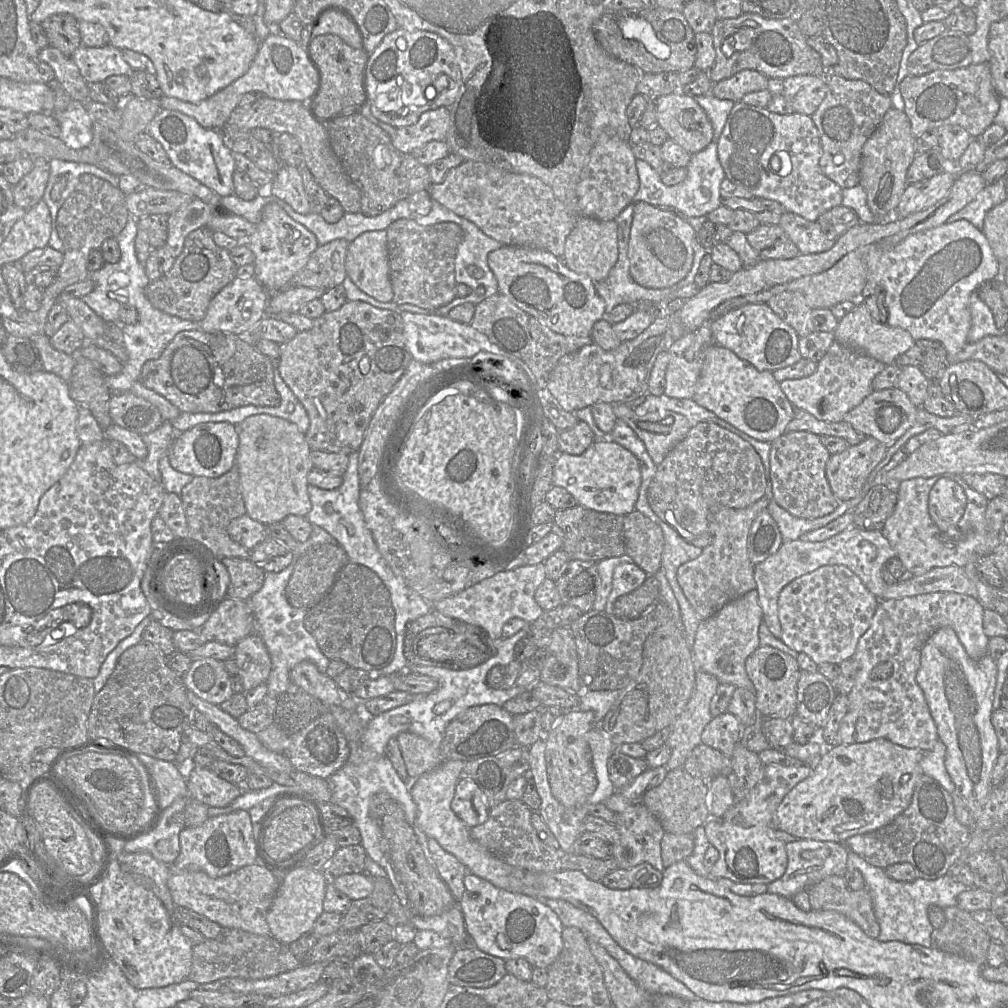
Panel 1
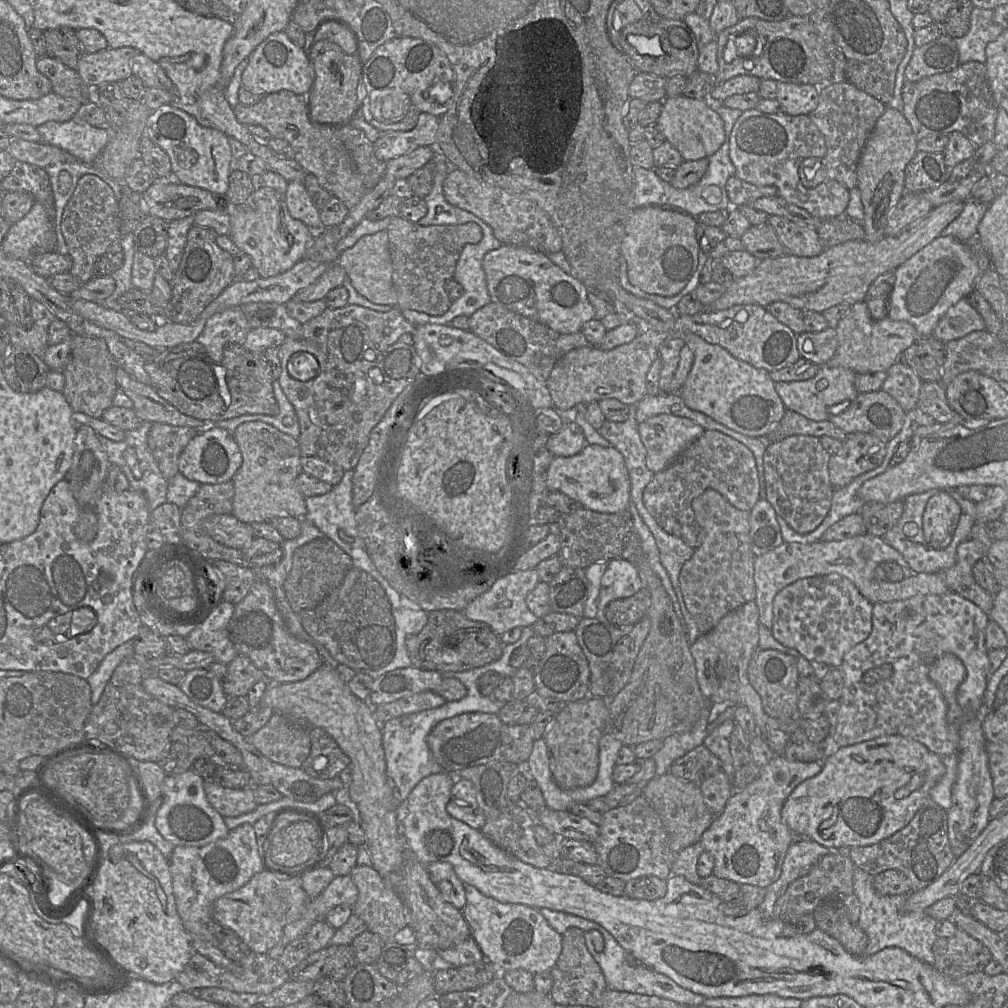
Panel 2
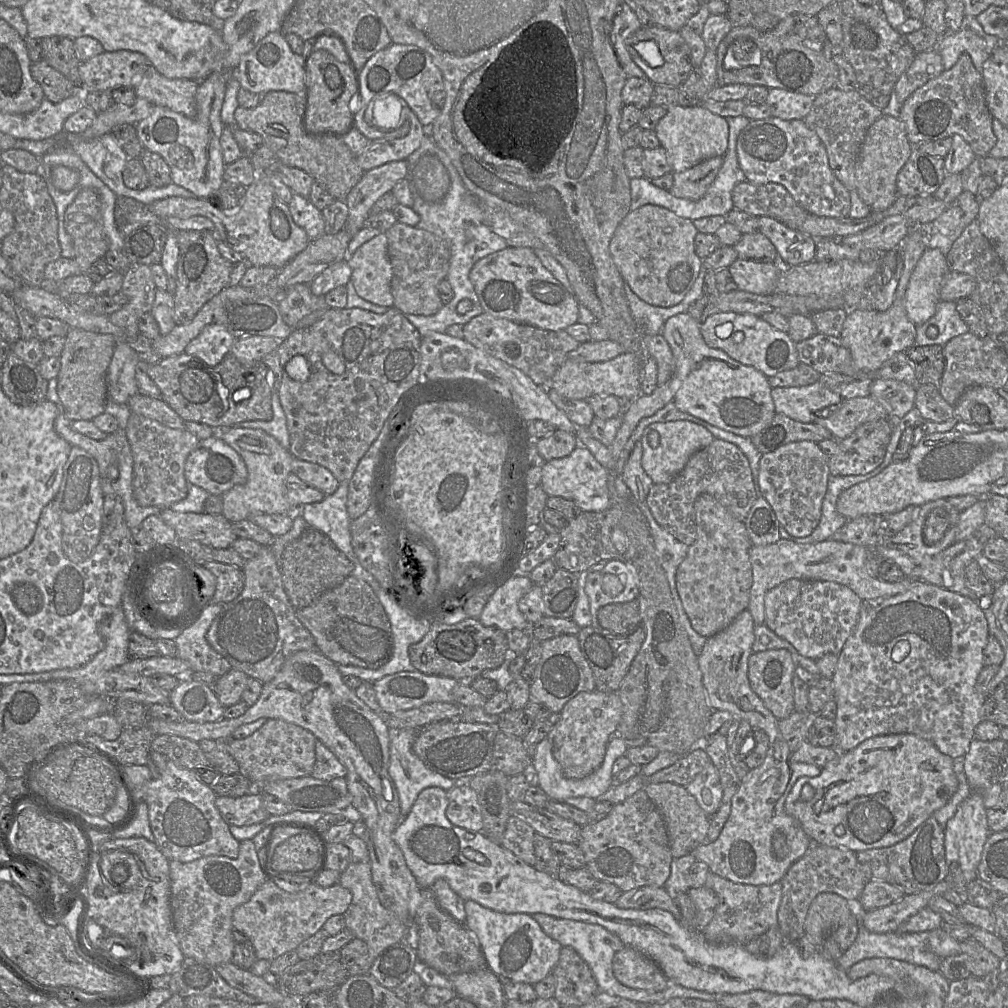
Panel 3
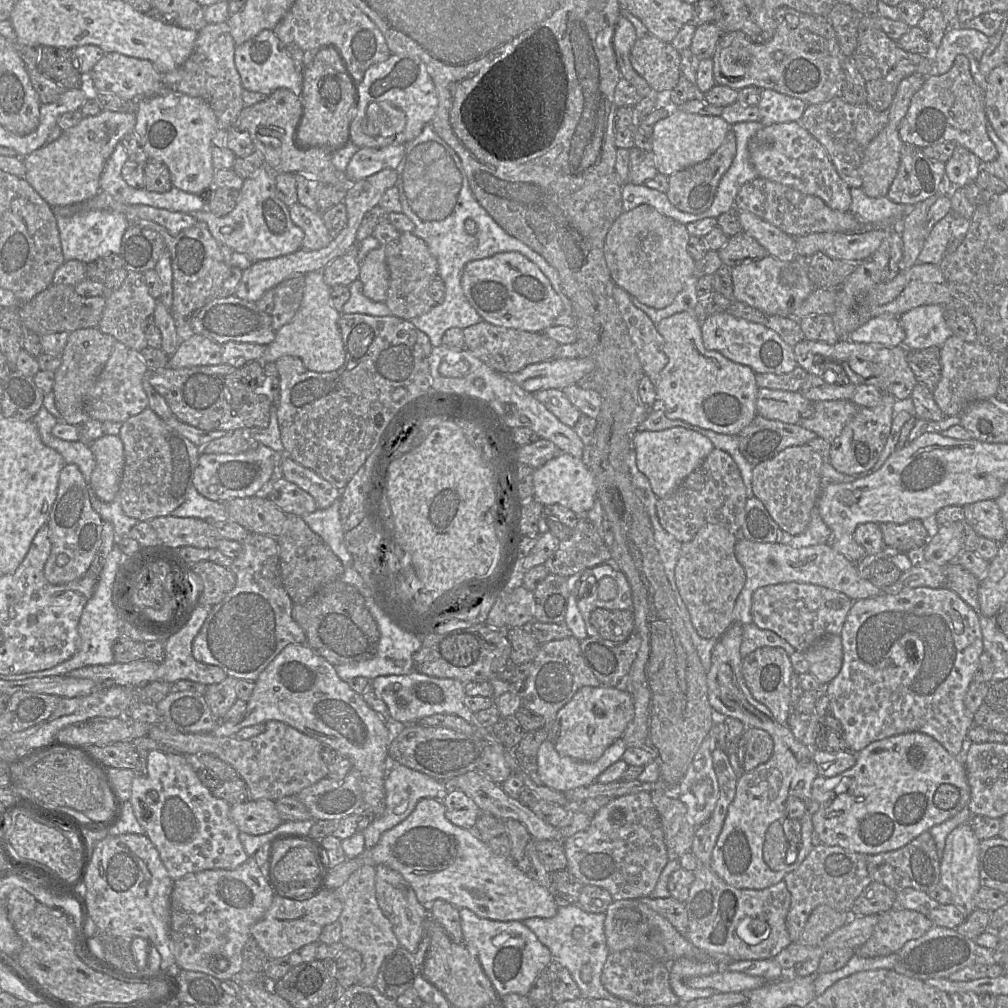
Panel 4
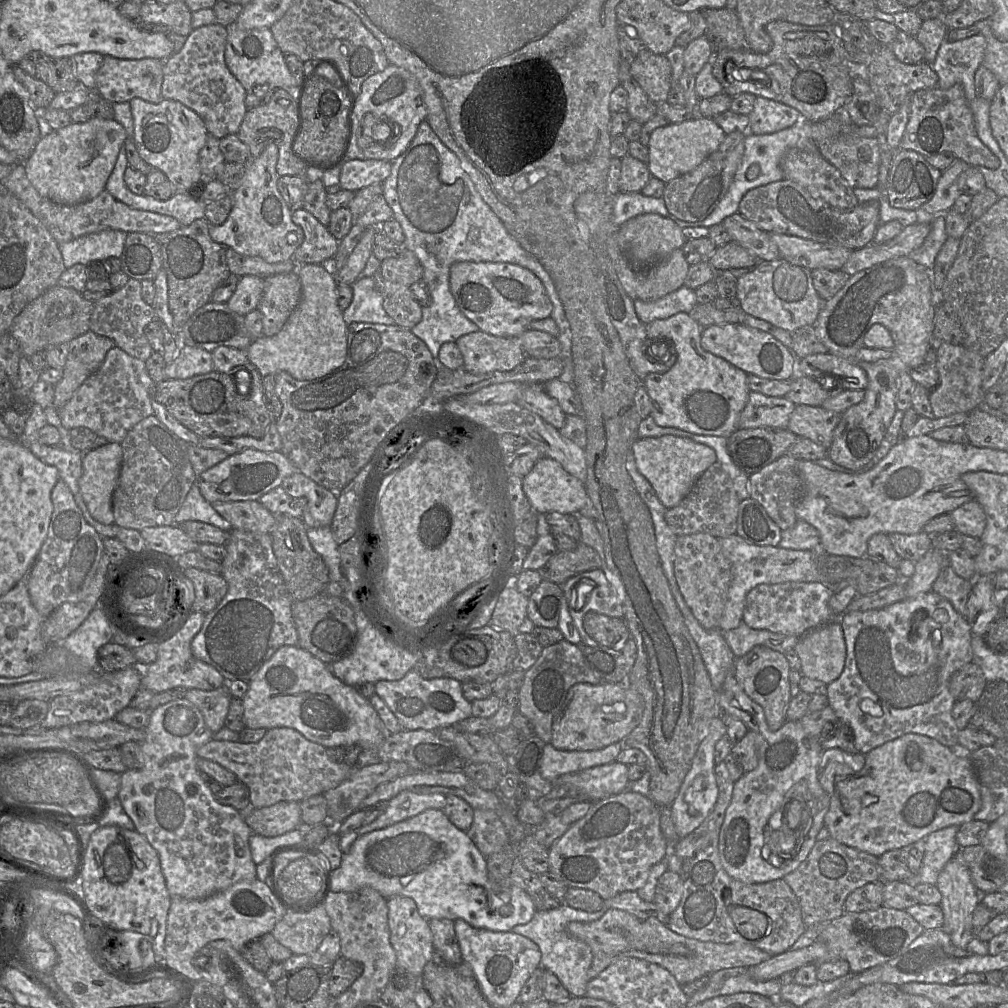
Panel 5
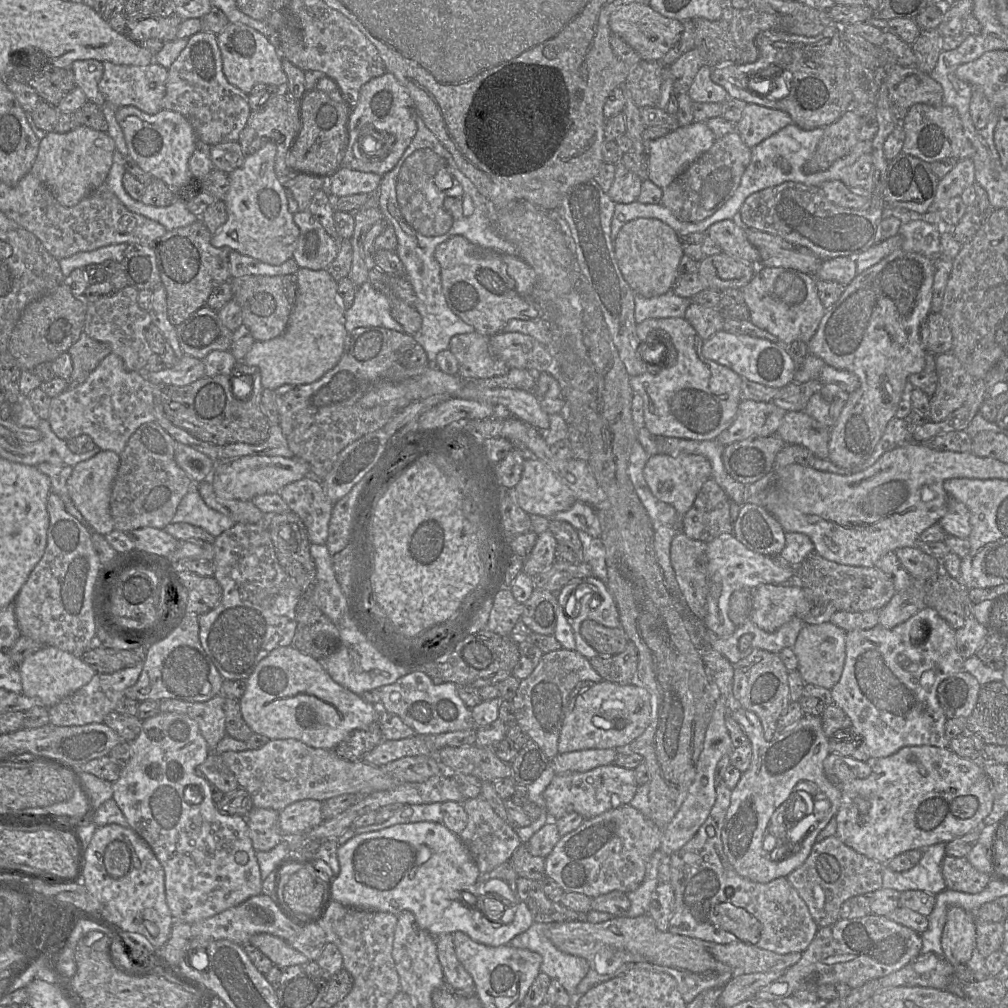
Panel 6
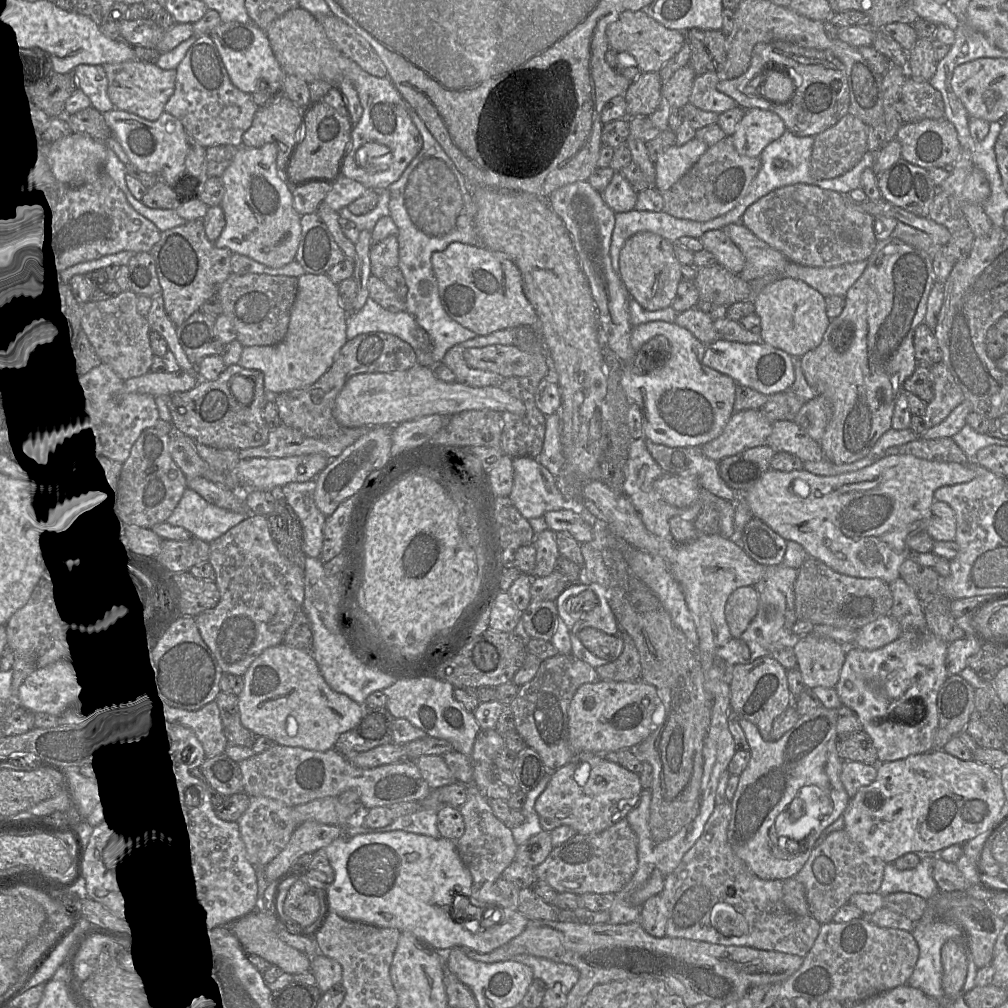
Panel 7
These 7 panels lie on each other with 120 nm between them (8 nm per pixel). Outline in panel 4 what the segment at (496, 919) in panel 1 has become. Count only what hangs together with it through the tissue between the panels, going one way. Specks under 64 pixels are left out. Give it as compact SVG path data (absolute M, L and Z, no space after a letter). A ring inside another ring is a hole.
M461 908L459 910L463 942L473 951L479 960L497 995L503 997L507 994L516 993L527 996L538 975L546 970L553 960L549 949L543 945L534 932L526 927L521 921L496 921L481 918L468 908Z

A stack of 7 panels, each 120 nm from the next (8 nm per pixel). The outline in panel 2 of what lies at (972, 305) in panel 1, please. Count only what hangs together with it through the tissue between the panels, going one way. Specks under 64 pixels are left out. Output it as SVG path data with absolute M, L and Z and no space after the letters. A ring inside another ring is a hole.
M962 298L940 318L931 337L946 343L962 338L973 331L985 329L983 318L966 298Z

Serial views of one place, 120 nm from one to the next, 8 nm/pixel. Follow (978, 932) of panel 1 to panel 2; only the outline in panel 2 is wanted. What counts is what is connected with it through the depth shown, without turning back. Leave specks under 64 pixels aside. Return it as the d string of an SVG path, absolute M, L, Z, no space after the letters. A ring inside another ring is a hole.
M961 929L951 937L938 937L932 951L934 968L951 979L983 971L993 959L983 943Z

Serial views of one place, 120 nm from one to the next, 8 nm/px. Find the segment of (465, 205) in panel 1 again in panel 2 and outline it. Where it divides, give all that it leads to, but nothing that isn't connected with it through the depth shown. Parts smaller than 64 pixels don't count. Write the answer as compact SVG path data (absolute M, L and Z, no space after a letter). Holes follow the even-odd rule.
M452 169L443 184L446 201L488 224L504 245L525 246L549 254L562 250L561 236L548 214L534 201L480 181L459 169Z

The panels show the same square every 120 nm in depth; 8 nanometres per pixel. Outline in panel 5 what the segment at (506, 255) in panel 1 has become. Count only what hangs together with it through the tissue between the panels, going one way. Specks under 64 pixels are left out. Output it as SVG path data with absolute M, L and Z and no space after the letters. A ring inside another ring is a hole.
M455 262L450 267L449 286L460 311L478 329L498 337L518 337L529 328L534 320L551 315L553 305L540 279L530 270L505 262Z

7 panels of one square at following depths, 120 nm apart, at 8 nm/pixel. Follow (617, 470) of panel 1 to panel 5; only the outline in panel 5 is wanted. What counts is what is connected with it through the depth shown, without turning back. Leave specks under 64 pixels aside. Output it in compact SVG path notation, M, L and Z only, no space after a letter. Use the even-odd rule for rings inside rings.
M542 456L523 477L523 491L537 514L559 512L578 515L579 511L589 504L585 484L565 471L559 462L546 456Z

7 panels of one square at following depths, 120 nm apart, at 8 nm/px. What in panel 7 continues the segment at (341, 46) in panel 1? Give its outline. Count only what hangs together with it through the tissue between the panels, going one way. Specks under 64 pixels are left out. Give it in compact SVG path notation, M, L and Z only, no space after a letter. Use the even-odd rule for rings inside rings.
M324 100L313 103L305 114L305 134L298 147L291 152L285 171L294 184L312 182L333 183L333 178L342 168L346 153L351 148L351 119L342 115Z

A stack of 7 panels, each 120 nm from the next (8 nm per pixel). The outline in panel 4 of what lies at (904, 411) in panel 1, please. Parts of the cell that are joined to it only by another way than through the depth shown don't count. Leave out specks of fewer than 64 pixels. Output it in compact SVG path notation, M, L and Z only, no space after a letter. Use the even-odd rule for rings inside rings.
M851 400L816 402L813 403L813 415L801 419L799 425L815 432L817 437L832 444L859 409L860 407Z

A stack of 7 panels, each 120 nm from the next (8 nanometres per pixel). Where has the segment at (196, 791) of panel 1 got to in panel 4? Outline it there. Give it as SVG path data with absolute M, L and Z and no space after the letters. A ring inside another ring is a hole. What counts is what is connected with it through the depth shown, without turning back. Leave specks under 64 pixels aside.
M269 799L230 805L229 817L241 832L251 835L271 832L283 822L275 801Z

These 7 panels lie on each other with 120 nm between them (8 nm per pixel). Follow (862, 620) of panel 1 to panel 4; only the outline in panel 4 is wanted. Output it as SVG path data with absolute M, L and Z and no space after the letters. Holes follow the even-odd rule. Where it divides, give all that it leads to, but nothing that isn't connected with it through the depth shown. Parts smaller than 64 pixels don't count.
M805 583L768 585L757 589L752 596L753 624L770 630L787 641L797 652L805 652L828 635L841 635L853 601L845 594L822 586Z

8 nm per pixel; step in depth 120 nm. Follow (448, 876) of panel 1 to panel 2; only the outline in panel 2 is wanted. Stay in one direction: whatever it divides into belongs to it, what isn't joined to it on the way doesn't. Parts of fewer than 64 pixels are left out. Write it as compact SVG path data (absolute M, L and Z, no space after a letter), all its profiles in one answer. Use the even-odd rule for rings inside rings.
M437 861L428 864L427 869L445 900L462 911L466 904L466 889L453 866L448 862Z

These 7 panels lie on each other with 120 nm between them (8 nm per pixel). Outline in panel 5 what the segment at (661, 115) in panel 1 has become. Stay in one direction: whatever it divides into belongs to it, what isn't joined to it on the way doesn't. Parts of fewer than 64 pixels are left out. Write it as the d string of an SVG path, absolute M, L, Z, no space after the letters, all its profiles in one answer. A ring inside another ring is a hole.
M698 117L681 123L669 123L655 129L648 144L648 169L652 177L658 178L665 184L674 178L695 169L711 153L713 153L726 134L710 117Z

